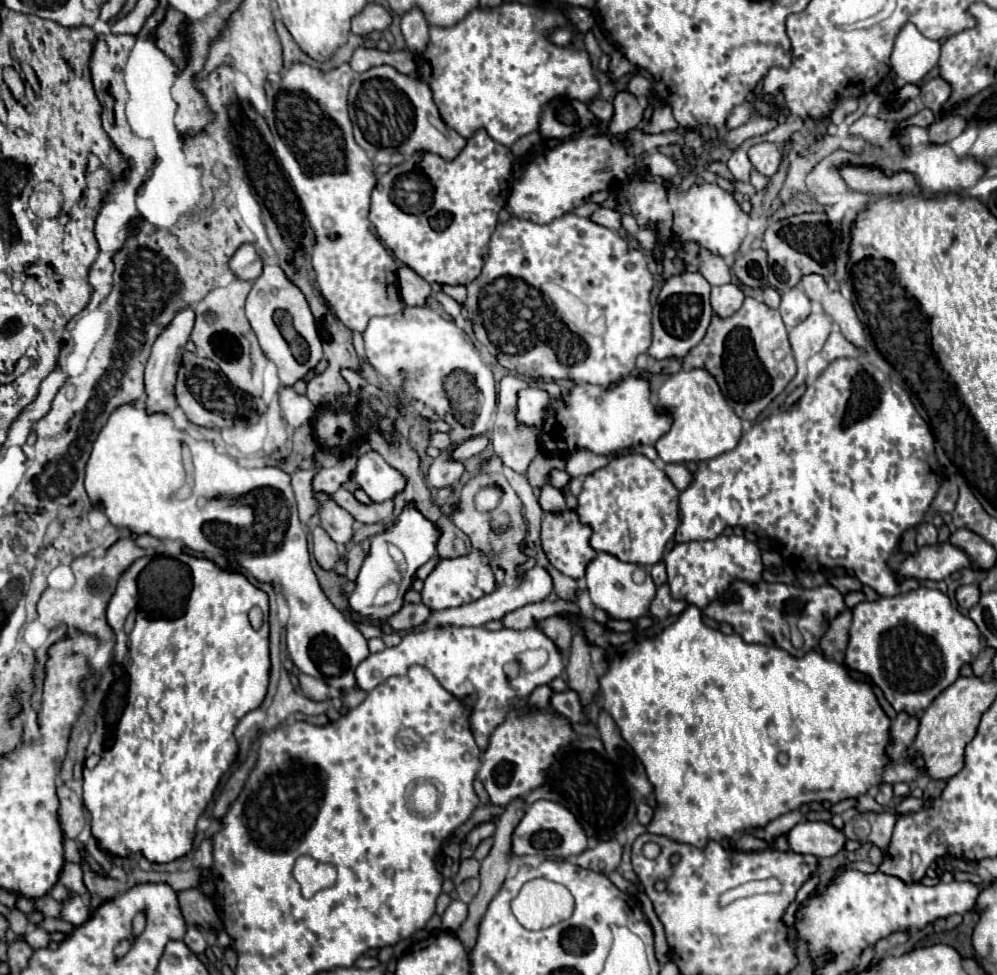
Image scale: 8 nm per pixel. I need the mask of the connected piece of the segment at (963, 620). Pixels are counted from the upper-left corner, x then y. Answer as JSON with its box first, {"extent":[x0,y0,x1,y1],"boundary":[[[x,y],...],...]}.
{"extent":[845,588,981,716],"boundary":[[[917,588],[897,596],[879,598],[875,602],[861,602],[853,608],[845,666],[869,676],[883,690],[885,698],[897,712],[917,716],[919,710],[925,710],[943,690],[947,690],[959,678],[961,666],[971,664],[981,650],[981,632],[975,628],[975,622],[971,618],[967,618],[953,606],[949,596],[939,590]]]}

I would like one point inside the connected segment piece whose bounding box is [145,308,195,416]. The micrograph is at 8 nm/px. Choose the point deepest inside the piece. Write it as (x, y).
(168, 350)

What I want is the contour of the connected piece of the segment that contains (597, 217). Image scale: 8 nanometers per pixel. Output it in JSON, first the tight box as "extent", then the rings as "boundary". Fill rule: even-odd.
{"extent":[591,208,621,232],"boundary":[[[597,208],[597,212],[591,214],[591,220],[593,220],[595,224],[601,224],[601,226],[609,228],[609,230],[615,230],[615,232],[621,230],[621,216],[619,216],[619,212],[615,212],[615,210]]]}

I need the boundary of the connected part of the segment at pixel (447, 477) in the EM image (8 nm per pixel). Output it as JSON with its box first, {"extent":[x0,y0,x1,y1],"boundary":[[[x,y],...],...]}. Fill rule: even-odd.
{"extent":[429,452,463,490],"boundary":[[[445,452],[443,456],[437,456],[429,468],[429,486],[431,490],[455,488],[459,484],[461,474],[463,474],[463,464],[447,462],[447,452]]]}

